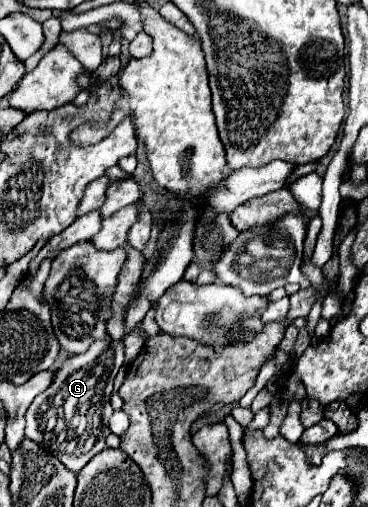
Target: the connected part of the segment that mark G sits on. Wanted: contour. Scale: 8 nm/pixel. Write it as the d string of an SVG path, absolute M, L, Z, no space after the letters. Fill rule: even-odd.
M98 340L94 342L86 354L72 356L70 360L64 362L64 366L56 372L52 386L34 398L26 412L26 436L46 448L52 456L56 456L66 468L72 472L80 472L92 456L102 452L106 448L106 438L110 436L110 416L112 416L112 406L110 406L110 394L112 394L112 382L124 362L124 348L122 342L110 342Z

